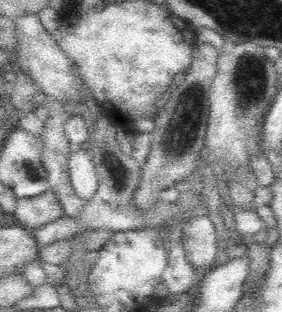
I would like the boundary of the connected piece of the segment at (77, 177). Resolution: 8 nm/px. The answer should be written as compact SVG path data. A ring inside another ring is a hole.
M74 149L72 157L70 157L68 173L70 173L72 189L80 199L84 199L84 201L98 199L96 197L96 193L98 193L98 171L96 171L96 165L94 165L92 157L88 155L88 151Z

